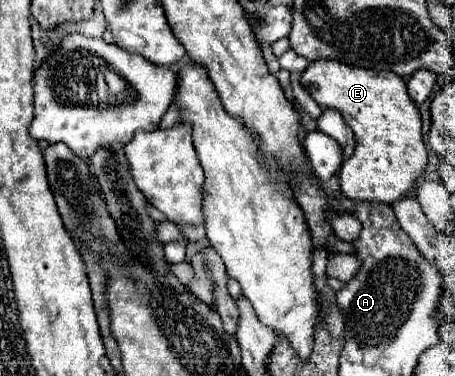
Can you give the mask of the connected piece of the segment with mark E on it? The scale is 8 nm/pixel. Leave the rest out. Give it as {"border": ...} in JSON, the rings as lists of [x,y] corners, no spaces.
{"border":[[[315,60],[301,74],[301,86],[323,110],[337,110],[355,132],[355,152],[341,166],[341,192],[351,200],[393,204],[423,176],[427,150],[421,134],[421,114],[407,94],[403,78],[391,70],[367,70],[339,60]]]}

